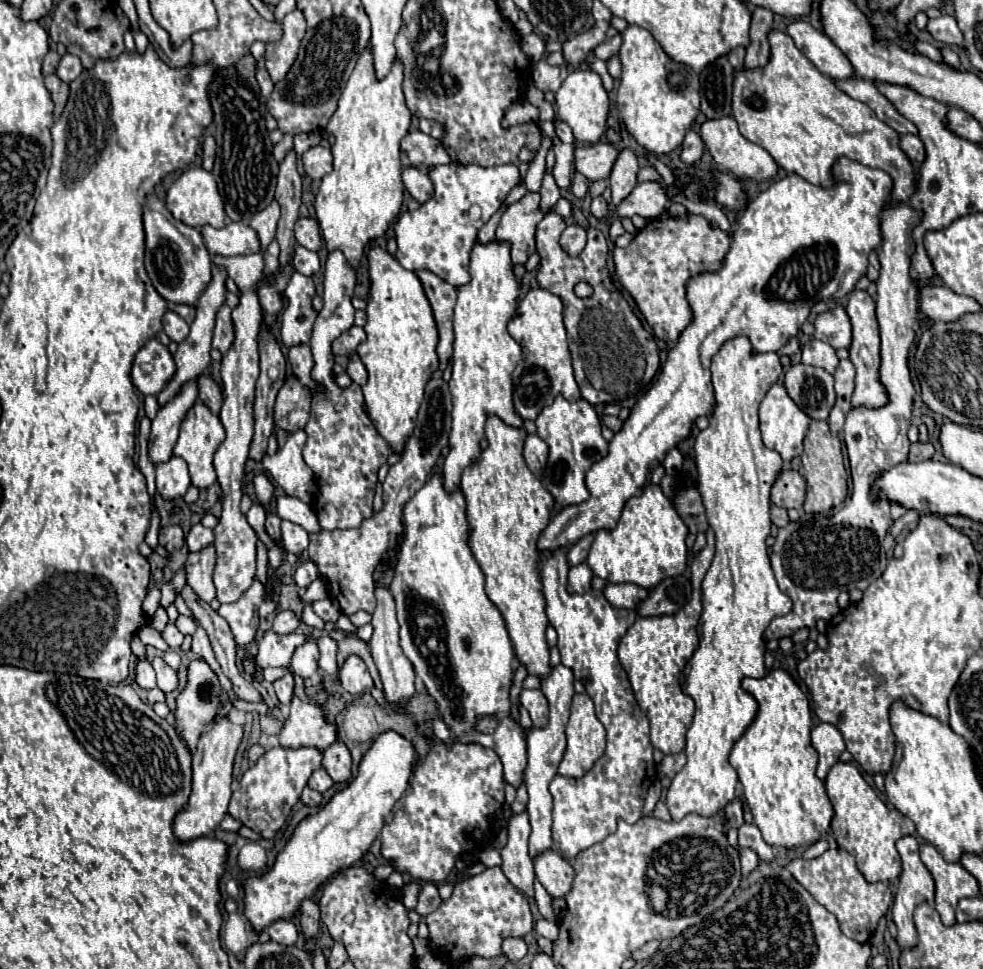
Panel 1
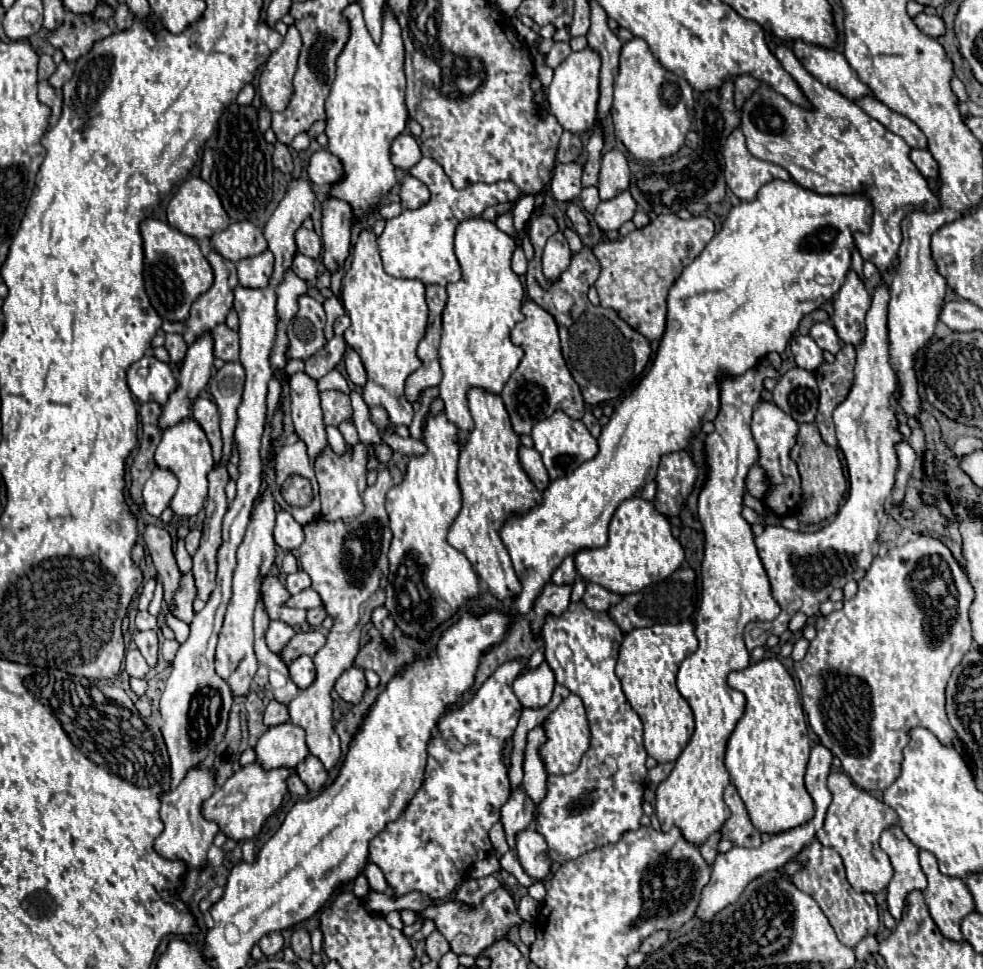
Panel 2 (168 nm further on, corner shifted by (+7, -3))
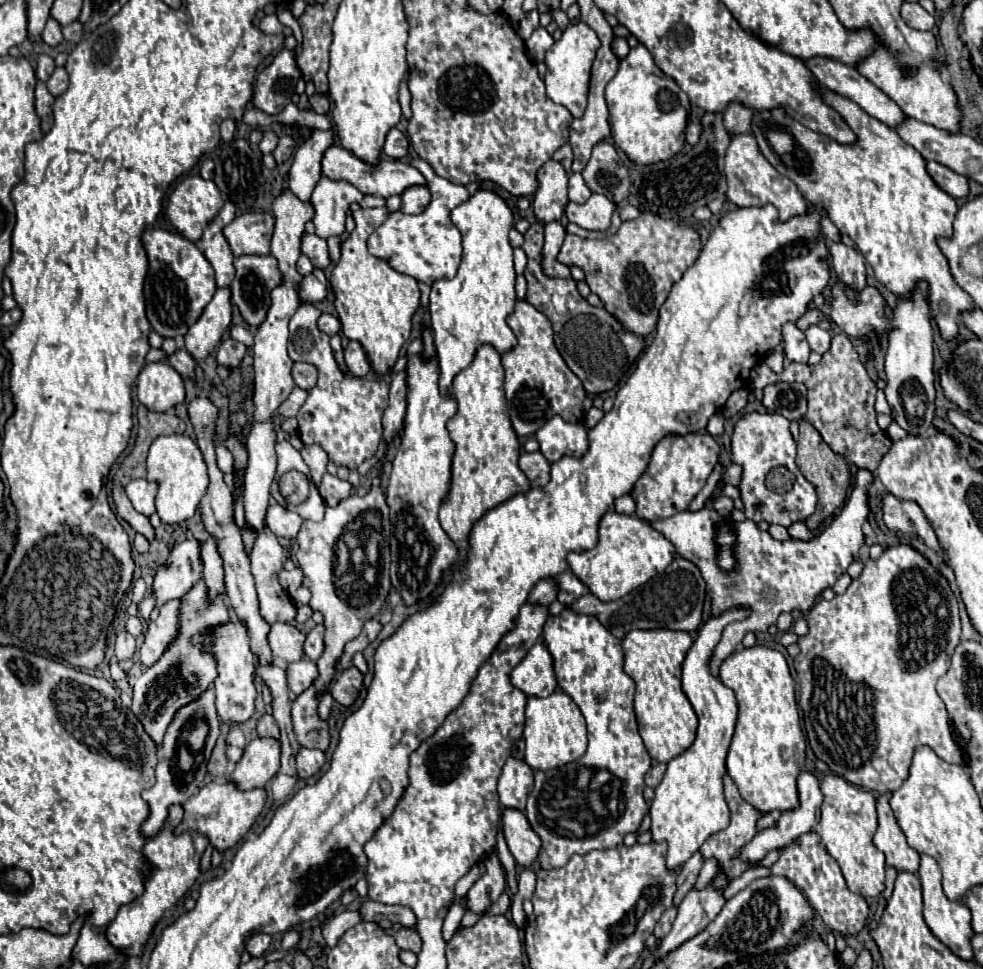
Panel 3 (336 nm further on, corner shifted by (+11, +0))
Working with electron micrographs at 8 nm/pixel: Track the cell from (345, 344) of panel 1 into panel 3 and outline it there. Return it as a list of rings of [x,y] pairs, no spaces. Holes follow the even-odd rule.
[[[295,363],[293,371],[291,371],[291,377],[293,377],[293,381],[299,389],[311,391],[317,383],[317,369],[309,363]]]

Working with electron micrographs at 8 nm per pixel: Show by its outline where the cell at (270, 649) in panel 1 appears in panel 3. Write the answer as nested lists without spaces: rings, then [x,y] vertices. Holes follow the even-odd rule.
[[[315,625],[307,639],[305,639],[305,657],[309,657],[311,661],[317,661],[321,657],[321,653],[325,651],[325,641],[323,641],[323,633],[325,627],[323,625]]]

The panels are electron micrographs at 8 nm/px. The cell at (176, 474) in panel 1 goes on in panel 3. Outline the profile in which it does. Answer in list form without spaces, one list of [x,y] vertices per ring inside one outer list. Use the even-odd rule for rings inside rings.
[[[147,479],[129,481],[127,487],[125,487],[125,493],[131,499],[135,511],[141,513],[141,515],[145,515],[145,517],[151,517],[155,513],[153,491],[157,491],[157,487],[153,487],[153,483],[149,483]]]

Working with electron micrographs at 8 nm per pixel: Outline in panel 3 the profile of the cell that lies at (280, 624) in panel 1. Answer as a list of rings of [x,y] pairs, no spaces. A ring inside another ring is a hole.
[[[273,623],[269,631],[269,645],[273,653],[273,665],[287,669],[291,663],[305,657],[303,653],[305,635],[289,623]]]

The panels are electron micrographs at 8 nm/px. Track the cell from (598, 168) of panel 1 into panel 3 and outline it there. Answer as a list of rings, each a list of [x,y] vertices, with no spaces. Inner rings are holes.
[[[553,159],[547,161],[537,171],[539,187],[535,191],[533,211],[541,223],[551,223],[551,221],[561,219],[563,209],[569,203],[567,179],[569,179],[569,175],[565,175],[565,169],[561,167],[561,163],[557,163]]]

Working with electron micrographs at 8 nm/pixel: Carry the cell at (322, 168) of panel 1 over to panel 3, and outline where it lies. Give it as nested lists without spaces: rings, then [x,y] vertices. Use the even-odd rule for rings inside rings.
[[[339,145],[329,147],[329,151],[325,153],[325,159],[321,161],[321,165],[323,165],[323,175],[329,175],[329,179],[345,179],[345,181],[353,183],[361,193],[381,195],[385,199],[391,197],[391,195],[401,195],[407,187],[427,185],[427,181],[421,175],[421,171],[411,167],[407,161],[401,161],[401,159],[381,159],[375,165],[371,165],[371,163],[365,163],[365,161],[357,159],[355,155],[351,155],[349,151],[345,151]]]

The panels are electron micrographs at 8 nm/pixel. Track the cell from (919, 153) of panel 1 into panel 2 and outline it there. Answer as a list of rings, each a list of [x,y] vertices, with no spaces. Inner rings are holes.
[[[913,148],[913,150],[911,150],[911,160],[913,160],[913,164],[919,168],[919,172],[921,172],[925,178],[931,178],[931,180],[937,178],[937,162],[933,160],[933,156],[931,156],[927,150]]]

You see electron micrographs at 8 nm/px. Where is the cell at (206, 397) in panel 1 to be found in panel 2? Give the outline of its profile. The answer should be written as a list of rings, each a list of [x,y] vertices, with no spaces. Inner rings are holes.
[[[197,398],[195,406],[193,406],[193,418],[199,422],[199,426],[205,430],[211,448],[213,448],[213,458],[215,464],[221,460],[221,432],[219,432],[219,412],[213,400],[209,398]]]

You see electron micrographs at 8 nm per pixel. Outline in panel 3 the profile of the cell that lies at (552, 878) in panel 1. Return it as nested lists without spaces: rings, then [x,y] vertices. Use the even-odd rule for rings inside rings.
[[[503,807],[501,829],[515,861],[523,867],[529,867],[537,859],[537,851],[541,849],[541,839],[537,839],[537,833],[529,827],[525,813],[519,809]]]

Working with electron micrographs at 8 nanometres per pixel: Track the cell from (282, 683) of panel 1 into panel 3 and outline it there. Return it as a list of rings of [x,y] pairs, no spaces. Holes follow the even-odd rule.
[[[263,715],[257,723],[257,733],[259,737],[273,737],[279,739],[279,731],[277,731],[277,721],[273,719],[273,715]]]

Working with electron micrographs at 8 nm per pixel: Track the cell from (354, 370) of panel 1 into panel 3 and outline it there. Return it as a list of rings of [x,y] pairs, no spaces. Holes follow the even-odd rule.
[[[349,341],[349,345],[345,347],[345,365],[357,377],[367,377],[367,373],[371,371],[371,363],[359,341]]]

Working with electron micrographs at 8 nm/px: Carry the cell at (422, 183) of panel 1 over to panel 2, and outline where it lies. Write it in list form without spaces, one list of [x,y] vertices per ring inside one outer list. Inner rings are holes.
[[[405,174],[403,180],[401,180],[399,198],[401,198],[401,206],[403,206],[403,208],[415,210],[417,206],[423,206],[423,204],[429,200],[429,190],[427,190],[427,186],[425,186],[423,182],[419,182],[415,176]]]

